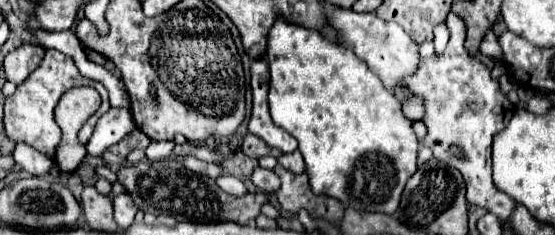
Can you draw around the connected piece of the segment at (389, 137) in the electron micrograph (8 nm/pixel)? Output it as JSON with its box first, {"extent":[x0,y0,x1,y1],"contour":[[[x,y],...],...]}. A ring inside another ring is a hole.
{"extent":[267,18,417,214],"contour":[[[277,18],[267,44],[269,70],[273,76],[269,90],[271,118],[299,142],[305,158],[309,184],[315,194],[327,194],[361,212],[393,214],[399,208],[401,192],[417,170],[417,136],[411,120],[405,118],[397,96],[381,86],[381,78],[369,70],[347,46],[335,44],[317,30],[307,30]]]}

